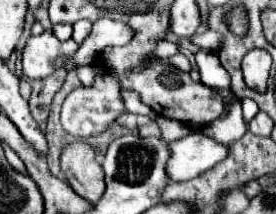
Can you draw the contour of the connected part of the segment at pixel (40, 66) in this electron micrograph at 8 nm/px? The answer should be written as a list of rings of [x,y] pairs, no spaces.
[[[44,31],[42,35],[30,37],[24,47],[24,55],[22,55],[22,77],[44,79],[46,75],[54,71],[52,59],[56,59],[58,55],[74,53],[76,45],[78,43],[74,39],[58,41],[54,33],[48,33],[48,31]]]

